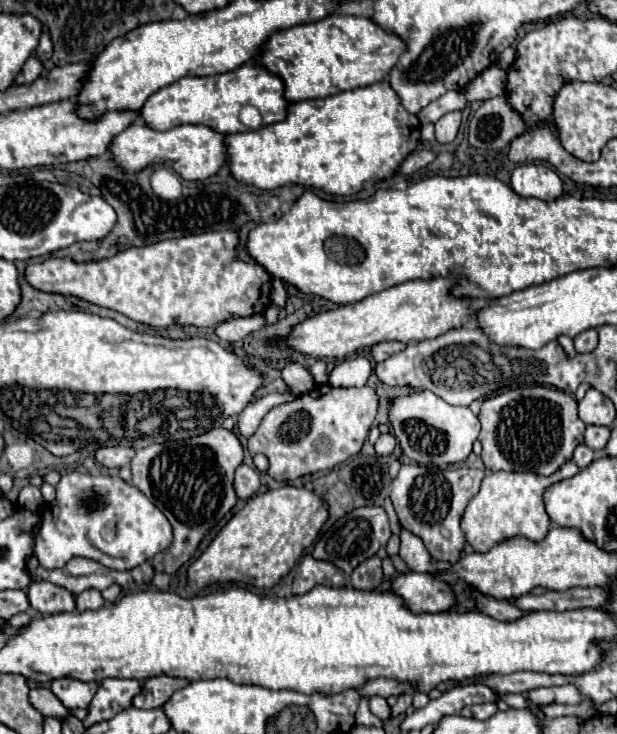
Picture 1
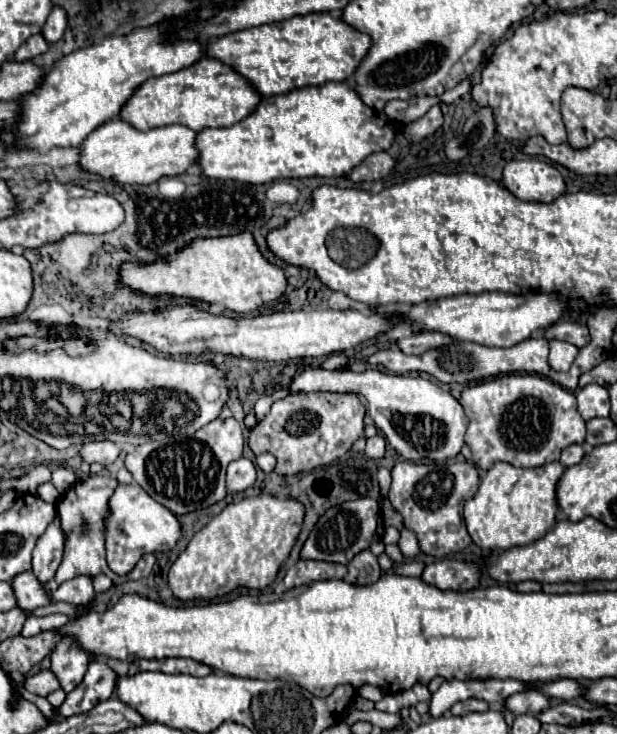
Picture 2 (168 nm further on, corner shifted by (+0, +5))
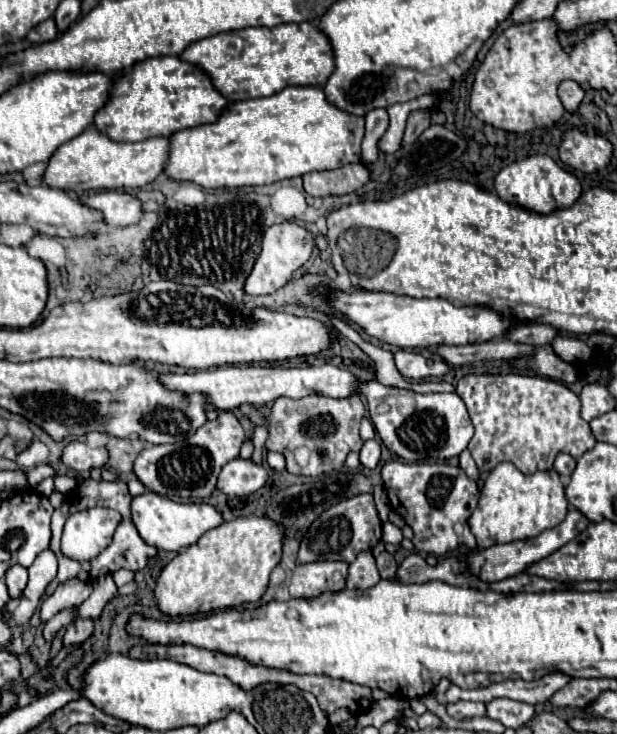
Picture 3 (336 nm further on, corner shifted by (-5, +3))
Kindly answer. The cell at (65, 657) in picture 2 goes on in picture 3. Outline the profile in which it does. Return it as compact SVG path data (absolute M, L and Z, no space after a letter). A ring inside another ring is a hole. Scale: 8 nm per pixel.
M76 619L66 627L66 635L64 635L64 647L74 647L84 643L90 633L92 633L92 619Z

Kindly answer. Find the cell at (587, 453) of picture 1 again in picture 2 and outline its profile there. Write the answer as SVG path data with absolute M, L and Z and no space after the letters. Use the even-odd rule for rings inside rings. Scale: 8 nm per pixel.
M569 445L565 451L561 451L559 463L567 469L567 467L577 465L581 459L583 459L583 447L581 445Z

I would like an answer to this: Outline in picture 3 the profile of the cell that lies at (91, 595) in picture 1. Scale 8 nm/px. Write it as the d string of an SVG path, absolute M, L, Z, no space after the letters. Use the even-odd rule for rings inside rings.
M70 579L62 585L58 585L58 589L54 591L54 595L50 595L44 603L42 603L42 623L46 623L48 619L52 619L56 613L60 613L62 609L72 609L74 605L82 605L92 593L92 585L78 581L78 579Z

